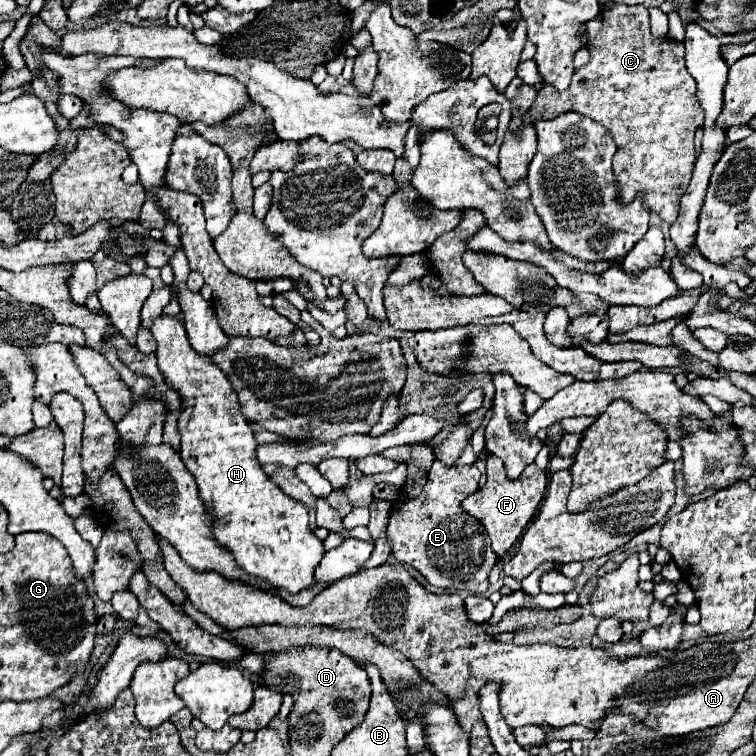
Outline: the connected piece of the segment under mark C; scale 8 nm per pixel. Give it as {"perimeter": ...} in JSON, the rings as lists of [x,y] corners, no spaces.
{"perimeter":[[[615,4],[615,8],[603,10],[597,18],[589,20],[585,24],[585,30],[591,62],[573,74],[573,82],[565,92],[557,92],[549,84],[545,84],[539,90],[529,112],[537,120],[573,110],[609,128],[619,148],[613,158],[613,174],[621,204],[627,206],[635,200],[637,192],[645,192],[645,204],[649,206],[649,210],[657,212],[665,222],[673,224],[673,220],[677,218],[677,204],[685,188],[689,186],[693,164],[697,160],[693,138],[697,128],[703,126],[703,110],[695,96],[695,80],[685,68],[683,44],[677,44],[669,38],[655,40],[649,32],[649,12],[641,6]]]}

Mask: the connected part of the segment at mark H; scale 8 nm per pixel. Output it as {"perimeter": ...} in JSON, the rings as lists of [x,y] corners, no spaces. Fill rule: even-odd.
{"perimeter":[[[159,316],[153,326],[151,334],[157,342],[157,360],[159,368],[165,376],[165,382],[175,388],[181,394],[183,400],[183,412],[179,416],[179,432],[181,432],[181,458],[187,466],[187,470],[195,476],[201,500],[209,514],[213,514],[213,536],[215,540],[227,548],[237,564],[251,576],[271,582],[277,588],[289,590],[297,594],[299,590],[313,584],[313,572],[317,564],[321,562],[321,556],[325,554],[323,542],[313,534],[309,528],[309,512],[303,502],[293,500],[287,496],[257,464],[257,442],[253,436],[253,430],[249,426],[249,420],[241,414],[239,398],[227,380],[227,376],[217,368],[217,364],[211,364],[209,358],[201,356],[199,352],[193,352],[185,324],[183,320],[175,316]]]}

